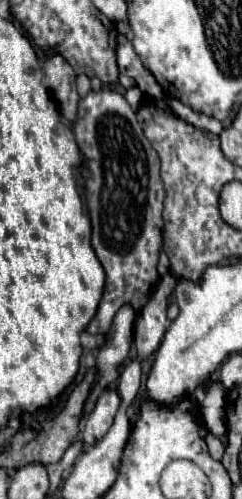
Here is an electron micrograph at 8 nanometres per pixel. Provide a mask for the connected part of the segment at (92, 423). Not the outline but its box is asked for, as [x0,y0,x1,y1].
[83,388,121,446]

